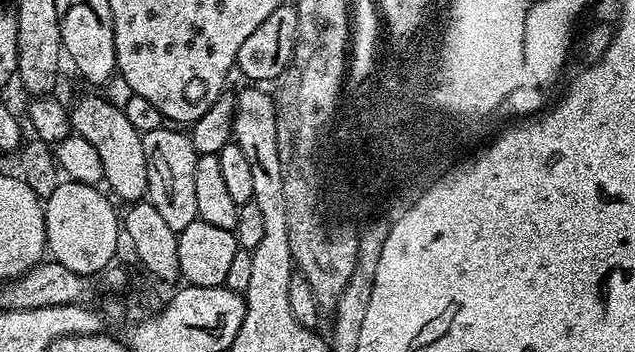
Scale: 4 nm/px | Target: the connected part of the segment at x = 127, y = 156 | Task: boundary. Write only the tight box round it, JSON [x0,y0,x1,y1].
[70,97,148,203]

